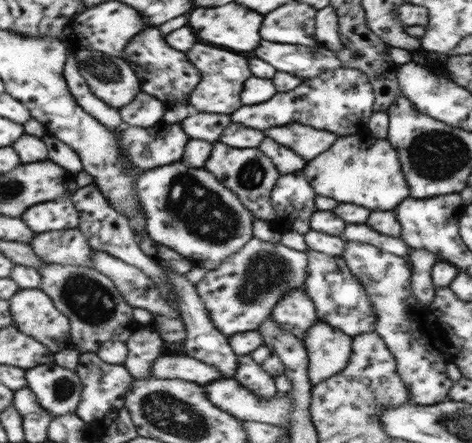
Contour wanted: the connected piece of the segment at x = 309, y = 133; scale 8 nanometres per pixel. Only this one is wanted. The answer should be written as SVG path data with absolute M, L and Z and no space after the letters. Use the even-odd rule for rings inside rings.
M286 124L280 128L268 128L264 132L268 138L276 140L278 144L294 150L298 156L312 160L316 156L330 150L330 146L338 140L338 135L310 128L304 124Z

